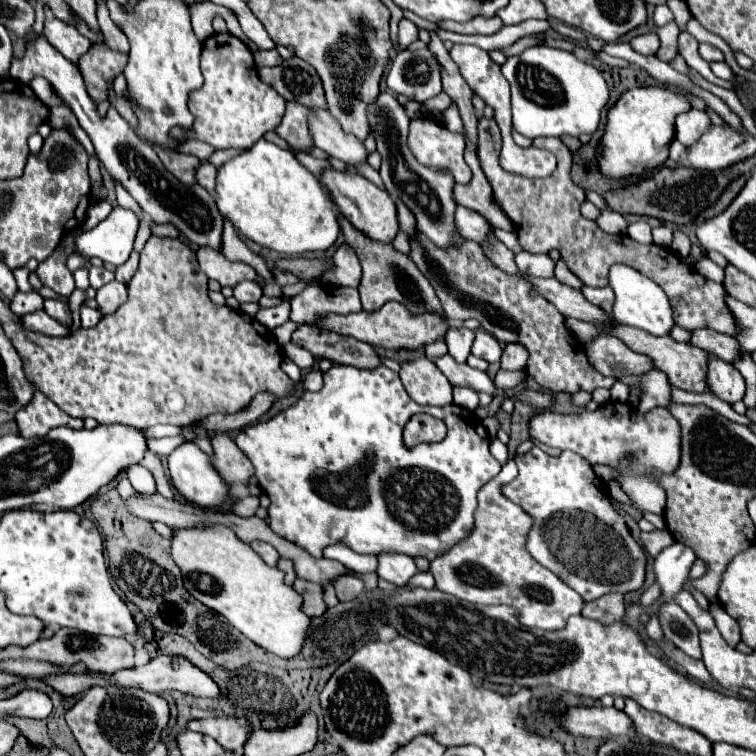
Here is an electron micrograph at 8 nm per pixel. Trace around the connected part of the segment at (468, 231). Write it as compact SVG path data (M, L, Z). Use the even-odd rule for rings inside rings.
M457 208L457 224L461 224L461 232L465 232L467 240L473 240L481 246L489 240L489 236L493 236L493 226L489 220L485 220L485 216L479 212L471 212L469 208Z

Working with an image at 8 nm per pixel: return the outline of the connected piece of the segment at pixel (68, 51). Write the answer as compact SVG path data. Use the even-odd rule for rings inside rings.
M53 16L45 20L43 36L49 40L53 48L57 48L65 58L73 62L77 62L79 56L83 56L91 46L91 42L83 34L79 34L73 26L69 26L63 20L55 20Z

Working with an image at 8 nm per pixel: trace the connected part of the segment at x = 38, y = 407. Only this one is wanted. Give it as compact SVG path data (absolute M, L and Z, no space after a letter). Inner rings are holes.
M41 392L33 394L33 400L15 414L19 424L19 434L25 438L41 438L49 430L67 426L73 430L83 428L81 418L71 418L67 412L63 412L55 402L45 398Z

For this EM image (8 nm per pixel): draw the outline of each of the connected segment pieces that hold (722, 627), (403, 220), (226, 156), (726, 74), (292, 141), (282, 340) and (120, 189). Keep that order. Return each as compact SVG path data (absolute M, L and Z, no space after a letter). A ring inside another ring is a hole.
M711 604L711 608L709 608L709 612L713 614L713 618L715 618L715 624L717 624L717 628L719 628L719 632L721 632L721 636L723 636L723 640L731 646L731 648L735 648L739 642L741 642L741 632L739 632L739 624L719 606L719 604Z
M397 202L397 208L399 208L399 224L401 224L401 230L403 230L407 236L413 236L413 232L415 232L413 214L411 214L409 208L405 208L405 204L401 204L401 202Z
M224 149L224 150L216 150L211 157L209 158L209 162L216 166L217 168L220 167L223 163L227 162L231 158L235 157L236 155L243 152L243 150L239 149Z
M711 62L709 66L711 66L711 70L713 70L713 74L715 74L717 78L735 80L735 72L731 70L731 66L729 66L727 62Z
M287 102L287 110L285 116L281 120L281 124L275 128L275 132L295 150L311 150L315 148L313 144L313 136L309 132L309 108L305 108L303 104L297 102Z
M285 322L285 324L281 324L281 326L277 326L275 330L273 330L273 334L277 336L277 342L281 344L281 346L285 346L287 342L291 342L291 334L295 332L295 328L297 328L297 324L295 322Z
M114 179L115 190L116 190L116 198L118 205L132 209L138 217L142 217L142 209L138 205L137 202L131 197L131 195L125 190L125 188Z

